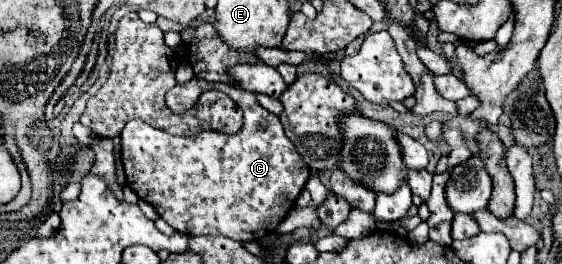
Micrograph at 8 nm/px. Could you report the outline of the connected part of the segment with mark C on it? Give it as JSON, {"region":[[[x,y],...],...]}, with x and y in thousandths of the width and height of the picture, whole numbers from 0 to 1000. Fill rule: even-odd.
{"region":[[[336,303],[329,318],[311,318],[297,348],[297,402],[311,432],[329,432],[333,417],[347,409],[354,364],[365,341],[393,341],[400,348],[418,394],[432,417],[432,477],[422,508],[393,508],[393,500],[354,500],[347,515],[304,515],[290,492],[262,477],[251,455],[233,455],[222,470],[215,500],[215,606],[222,629],[226,697],[237,727],[265,765],[279,811],[308,856],[315,879],[333,894],[407,894],[422,917],[447,917],[464,909],[454,886],[482,886],[525,780],[528,742],[543,712],[553,652],[543,606],[536,606],[532,576],[521,561],[521,538],[507,515],[504,470],[482,424],[475,424],[464,394],[457,394],[454,356],[440,348],[425,326],[411,318],[372,318],[368,303]]]}

